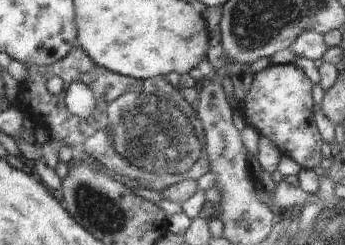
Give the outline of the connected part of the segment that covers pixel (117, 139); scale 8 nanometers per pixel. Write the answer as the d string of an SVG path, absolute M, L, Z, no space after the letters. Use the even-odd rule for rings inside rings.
M79 46L73 47L63 59L59 59L53 65L41 66L25 63L24 66L28 69L28 76L19 83L18 108L23 115L27 113L31 121L35 121L35 127L45 127L51 135L51 141L63 141L73 149L75 154L96 159L103 167L139 182L142 187L145 186L145 189L158 192L186 180L197 180L211 169L204 148L203 123L197 118L196 105L188 103L179 89L163 77L141 80L112 73L93 63ZM55 74L63 80L64 90L67 90L71 83L79 82L92 91L96 107L91 117L79 119L71 115L64 103L64 91L59 95L51 95L47 91L46 83Z

